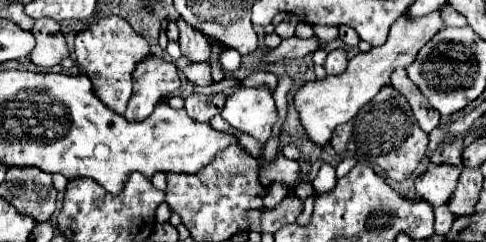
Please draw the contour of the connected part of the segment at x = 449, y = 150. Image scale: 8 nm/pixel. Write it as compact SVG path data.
M455 139L455 143L439 147L433 155L431 155L431 163L435 165L461 165L461 149L463 149L463 139Z

